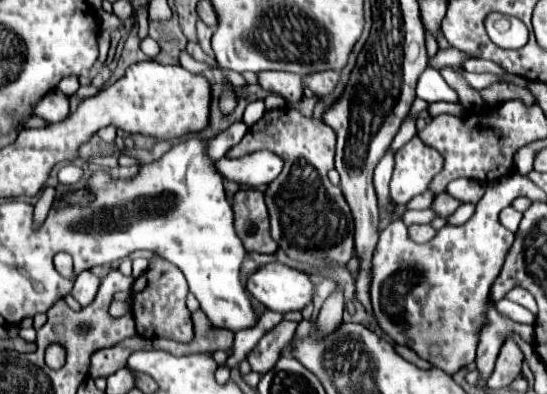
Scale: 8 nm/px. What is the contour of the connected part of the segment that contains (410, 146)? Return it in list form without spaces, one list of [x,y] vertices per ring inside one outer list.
[[[418,136],[410,140],[396,152],[396,168],[390,180],[392,202],[406,206],[414,196],[426,192],[442,166],[442,154],[426,146]]]

